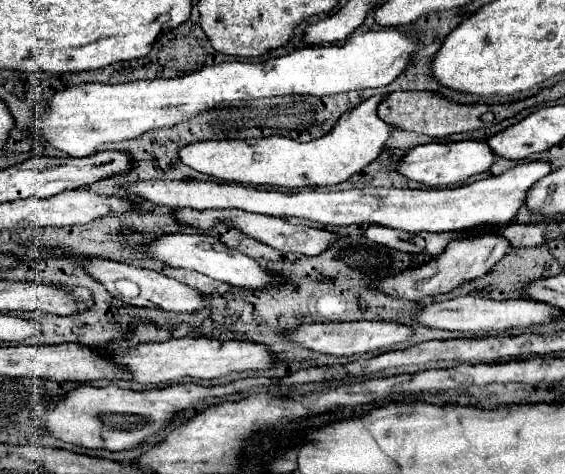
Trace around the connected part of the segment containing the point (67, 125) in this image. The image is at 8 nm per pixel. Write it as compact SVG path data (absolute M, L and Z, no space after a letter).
M381 30L381 32L365 32L365 34L351 34L351 40L347 40L341 46L303 46L291 54L285 54L281 58L271 58L265 62L223 62L215 66L207 66L199 72L191 72L183 78L155 78L155 80L137 80L127 84L79 84L73 88L65 88L63 92L57 92L49 102L47 108L41 110L37 124L43 130L43 136L49 140L49 144L57 150L67 152L69 156L91 156L97 146L103 142L117 142L117 140L131 140L137 138L149 130L155 128L171 128L173 124L179 124L183 120L189 120L191 116L199 112L209 112L211 108L217 108L221 102L233 102L233 100L257 100L257 98L273 98L273 96L329 96L329 94L341 94L351 90L365 90L365 88L381 88L393 82L405 66L411 62L411 56L415 54L417 44L413 38L397 32L397 30Z

